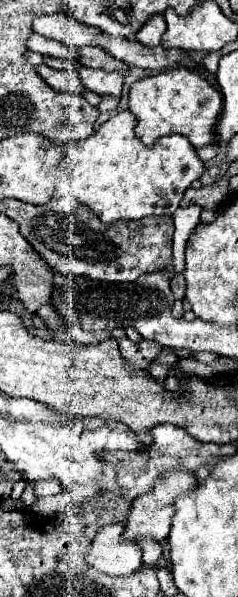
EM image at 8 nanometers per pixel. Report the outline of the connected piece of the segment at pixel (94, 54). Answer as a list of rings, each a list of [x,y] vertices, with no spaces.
[[[84,46],[78,50],[80,54],[80,64],[86,68],[102,68],[102,70],[116,70],[122,74],[128,74],[128,64],[126,62],[118,62],[112,54],[106,54],[106,50],[102,48],[94,48],[94,46]]]

